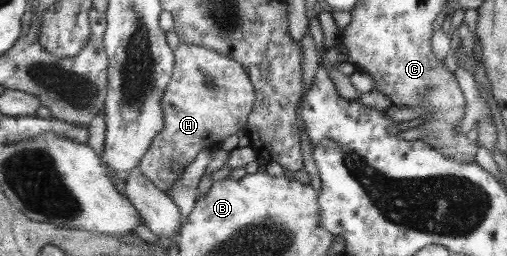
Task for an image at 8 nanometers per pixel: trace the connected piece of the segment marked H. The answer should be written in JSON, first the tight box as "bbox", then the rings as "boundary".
{"bbox":[138,43,256,192],"boundary":[[[181,43],[175,49],[175,70],[172,74],[172,82],[167,86],[164,102],[162,102],[162,107],[165,108],[166,127],[154,139],[150,150],[138,163],[138,169],[157,188],[167,192],[180,178],[175,171],[172,171],[174,166],[186,168],[197,158],[201,150],[219,148],[223,140],[244,128],[255,106],[256,89],[245,67],[239,61],[212,48]]]}

